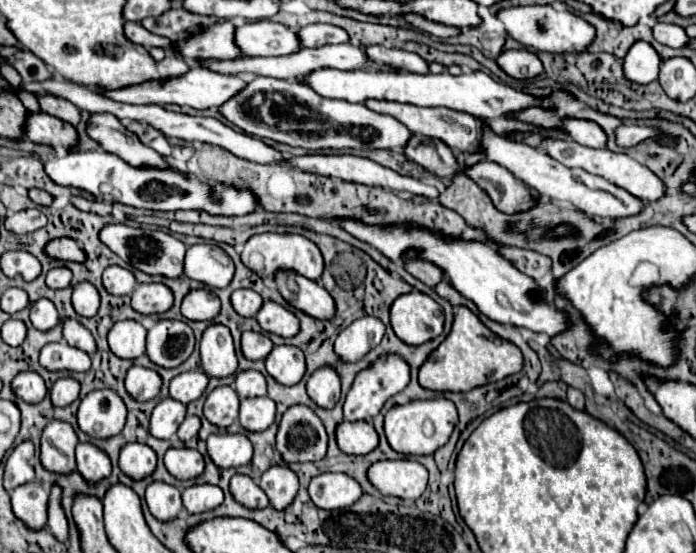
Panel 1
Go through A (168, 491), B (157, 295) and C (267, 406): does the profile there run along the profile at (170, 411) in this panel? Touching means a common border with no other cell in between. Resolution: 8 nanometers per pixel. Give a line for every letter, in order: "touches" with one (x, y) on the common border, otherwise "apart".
A: apart
B: apart
C: apart

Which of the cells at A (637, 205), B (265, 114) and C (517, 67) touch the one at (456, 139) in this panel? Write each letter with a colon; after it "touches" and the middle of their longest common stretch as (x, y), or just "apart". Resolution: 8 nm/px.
A: touches (480, 134)
B: touches (390, 115)
C: apart

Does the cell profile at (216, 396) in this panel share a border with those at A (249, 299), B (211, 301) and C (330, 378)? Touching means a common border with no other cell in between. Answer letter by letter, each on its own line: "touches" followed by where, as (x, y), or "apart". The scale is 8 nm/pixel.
A: apart
B: apart
C: apart

